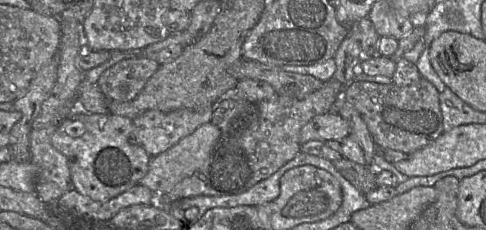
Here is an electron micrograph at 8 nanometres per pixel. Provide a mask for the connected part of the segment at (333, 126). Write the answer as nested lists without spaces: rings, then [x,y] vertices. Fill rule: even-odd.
[[[330,111],[316,115],[300,131],[299,141],[302,144],[311,141],[340,140],[350,135],[350,126],[337,112]]]

